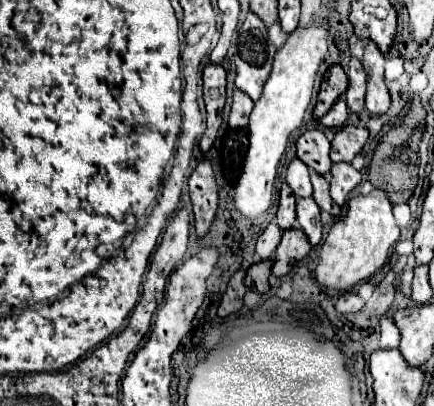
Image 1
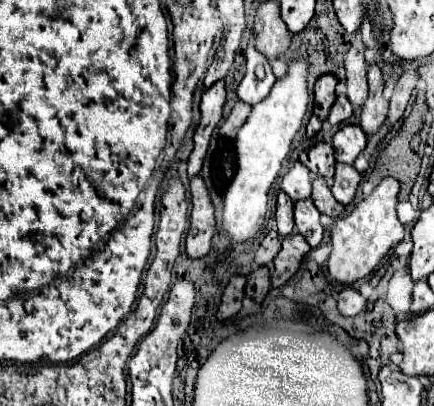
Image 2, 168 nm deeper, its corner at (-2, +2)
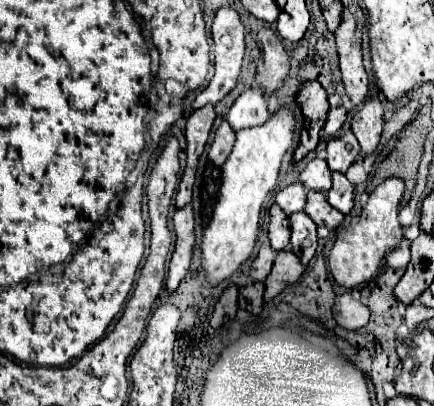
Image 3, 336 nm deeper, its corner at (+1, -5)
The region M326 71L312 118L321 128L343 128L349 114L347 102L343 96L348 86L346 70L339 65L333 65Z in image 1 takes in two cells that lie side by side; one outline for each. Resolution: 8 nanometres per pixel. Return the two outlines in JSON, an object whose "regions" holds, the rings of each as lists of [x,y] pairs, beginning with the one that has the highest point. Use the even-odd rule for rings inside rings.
{"regions":[[[[333,65],[326,71],[312,112],[312,118],[315,122],[328,113],[331,106],[343,96],[348,86],[346,70],[343,70],[341,66]]],[[[341,96],[334,105],[331,106],[328,113],[321,117],[316,123],[319,127],[327,127],[327,129],[343,128],[347,122],[349,110],[344,96]]]]}

